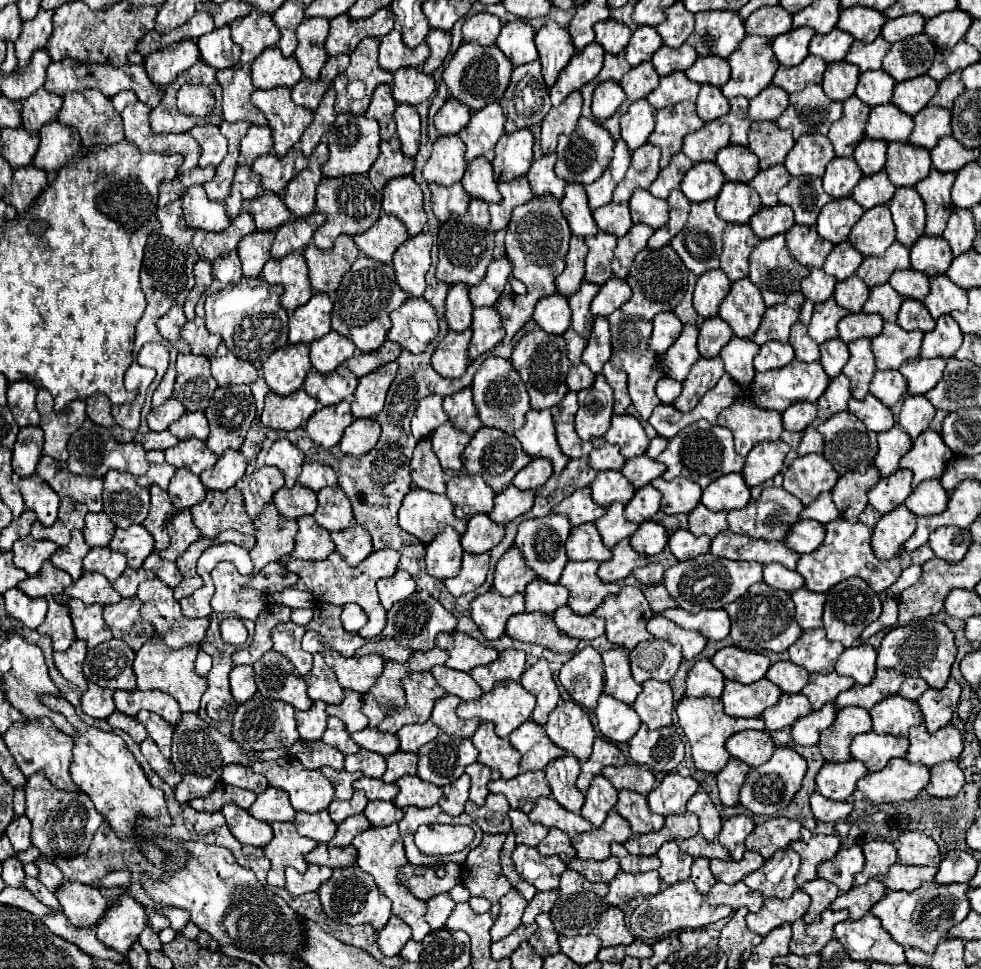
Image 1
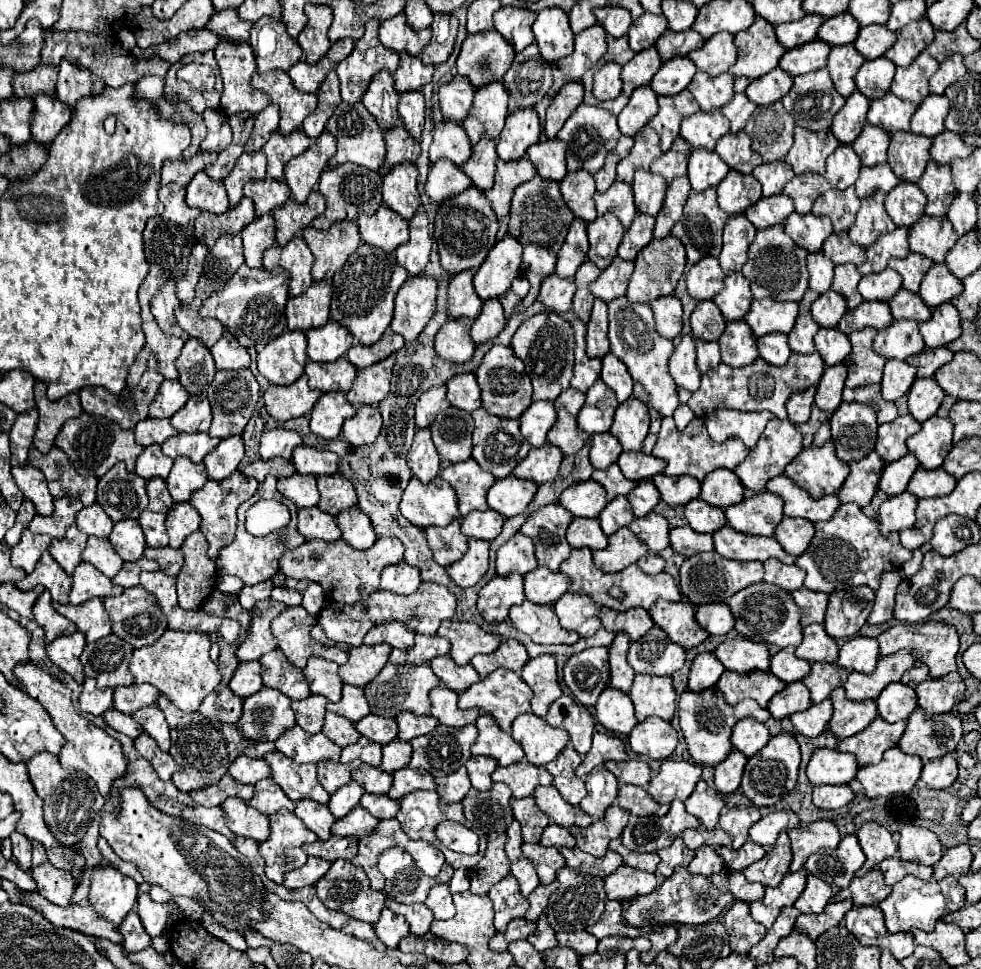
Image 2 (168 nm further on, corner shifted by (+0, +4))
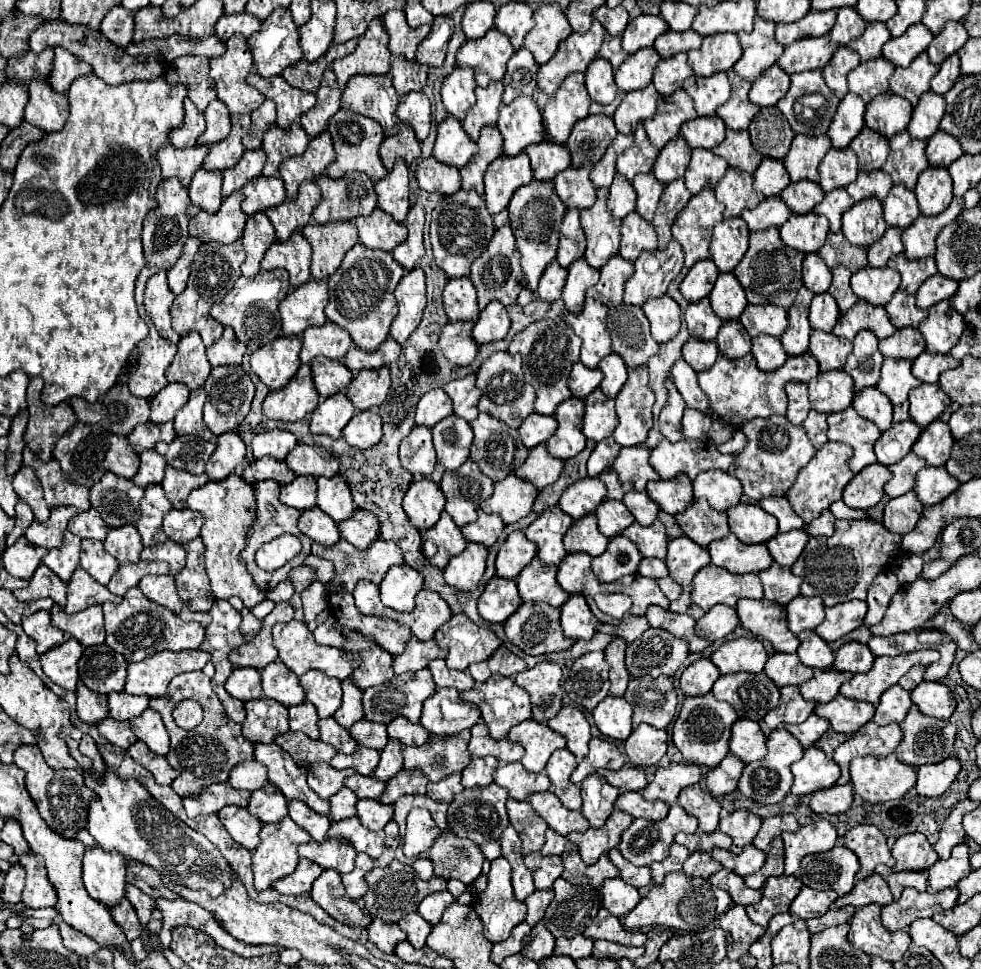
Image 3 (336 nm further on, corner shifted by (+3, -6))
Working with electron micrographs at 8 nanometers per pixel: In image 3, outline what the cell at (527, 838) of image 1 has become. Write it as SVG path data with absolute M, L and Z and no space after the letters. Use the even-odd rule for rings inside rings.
M507 799L507 813L511 825L515 827L515 831L523 841L523 855L539 851L545 845L547 831L547 823L543 821L543 817L539 817L527 801L515 799Z

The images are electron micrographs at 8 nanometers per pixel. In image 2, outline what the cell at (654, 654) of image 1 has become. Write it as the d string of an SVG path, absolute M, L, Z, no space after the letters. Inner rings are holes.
M654 625L648 635L630 643L628 663L636 673L672 675L684 665L686 649L670 641L662 627Z

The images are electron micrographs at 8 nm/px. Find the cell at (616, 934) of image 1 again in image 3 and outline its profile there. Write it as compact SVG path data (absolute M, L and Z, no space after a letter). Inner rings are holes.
M601 909L593 921L593 925L589 929L585 929L583 933L585 937L591 939L607 939L613 943L621 943L621 945L635 945L641 947L647 941L647 935L643 931L629 931L621 925L621 921L611 915L607 909Z

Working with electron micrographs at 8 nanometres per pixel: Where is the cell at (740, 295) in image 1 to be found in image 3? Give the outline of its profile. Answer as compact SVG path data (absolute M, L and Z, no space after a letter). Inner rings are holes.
M733 273L719 275L713 287L713 293L709 295L709 301L711 301L715 315L723 321L739 319L739 315L747 307L745 291L741 289L741 283L737 281L737 277L733 277Z

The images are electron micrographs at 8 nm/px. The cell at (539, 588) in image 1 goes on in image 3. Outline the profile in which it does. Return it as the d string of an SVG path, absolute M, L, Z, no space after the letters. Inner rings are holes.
M533 559L515 579L521 601L545 601L553 607L561 607L567 601L567 593L555 579L557 567L543 567L539 559Z

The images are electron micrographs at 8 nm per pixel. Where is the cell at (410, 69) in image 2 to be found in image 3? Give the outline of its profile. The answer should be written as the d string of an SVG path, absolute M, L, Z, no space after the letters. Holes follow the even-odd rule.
M397 57L391 63L391 79L397 95L407 95L411 91L421 91L427 83L427 65L417 61L407 61L405 57Z

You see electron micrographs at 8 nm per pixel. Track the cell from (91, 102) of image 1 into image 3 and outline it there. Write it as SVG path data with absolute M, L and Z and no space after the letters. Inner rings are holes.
M55 47L55 61L53 61L53 75L49 77L49 83L53 87L53 91L61 93L61 95L67 95L71 83L81 77L81 75L87 75L87 73L93 73L91 65L87 65L83 59L71 55L69 51L61 49L61 47Z

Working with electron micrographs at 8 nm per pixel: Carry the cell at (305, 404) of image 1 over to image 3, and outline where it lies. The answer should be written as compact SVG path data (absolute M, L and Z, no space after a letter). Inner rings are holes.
M301 365L291 383L279 391L271 391L263 401L263 415L279 421L299 421L315 411L319 395L311 381L309 365Z

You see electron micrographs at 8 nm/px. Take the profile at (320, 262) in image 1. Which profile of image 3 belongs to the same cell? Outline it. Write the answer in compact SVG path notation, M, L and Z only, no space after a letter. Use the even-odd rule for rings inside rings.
M337 221L327 225L309 223L303 229L305 239L313 247L311 279L323 281L337 271L345 253L357 245L357 229L349 221Z

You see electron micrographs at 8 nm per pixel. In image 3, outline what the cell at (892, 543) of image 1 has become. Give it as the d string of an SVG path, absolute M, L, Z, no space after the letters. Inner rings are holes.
M909 491L909 493L905 493L905 495L897 497L897 499L891 499L885 505L883 525L891 533L907 535L911 529L915 529L919 517L921 517L921 511L923 511L923 505L915 497L915 493Z

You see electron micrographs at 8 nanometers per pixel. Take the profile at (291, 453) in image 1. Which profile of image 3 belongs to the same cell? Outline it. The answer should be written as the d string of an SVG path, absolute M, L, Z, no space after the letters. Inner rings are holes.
M273 429L273 431L263 431L259 433L253 443L253 457L255 459L263 459L263 457L273 457L277 461L283 461L287 457L287 453L291 449L295 449L297 439L293 437L293 433L289 431L281 431L281 429Z

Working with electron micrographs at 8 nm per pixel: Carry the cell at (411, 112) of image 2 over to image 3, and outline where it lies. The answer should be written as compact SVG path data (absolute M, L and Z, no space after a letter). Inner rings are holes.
M407 93L405 97L399 97L399 107L397 107L397 117L405 123L409 123L415 131L415 137L423 141L429 135L431 127L431 103L425 93Z

